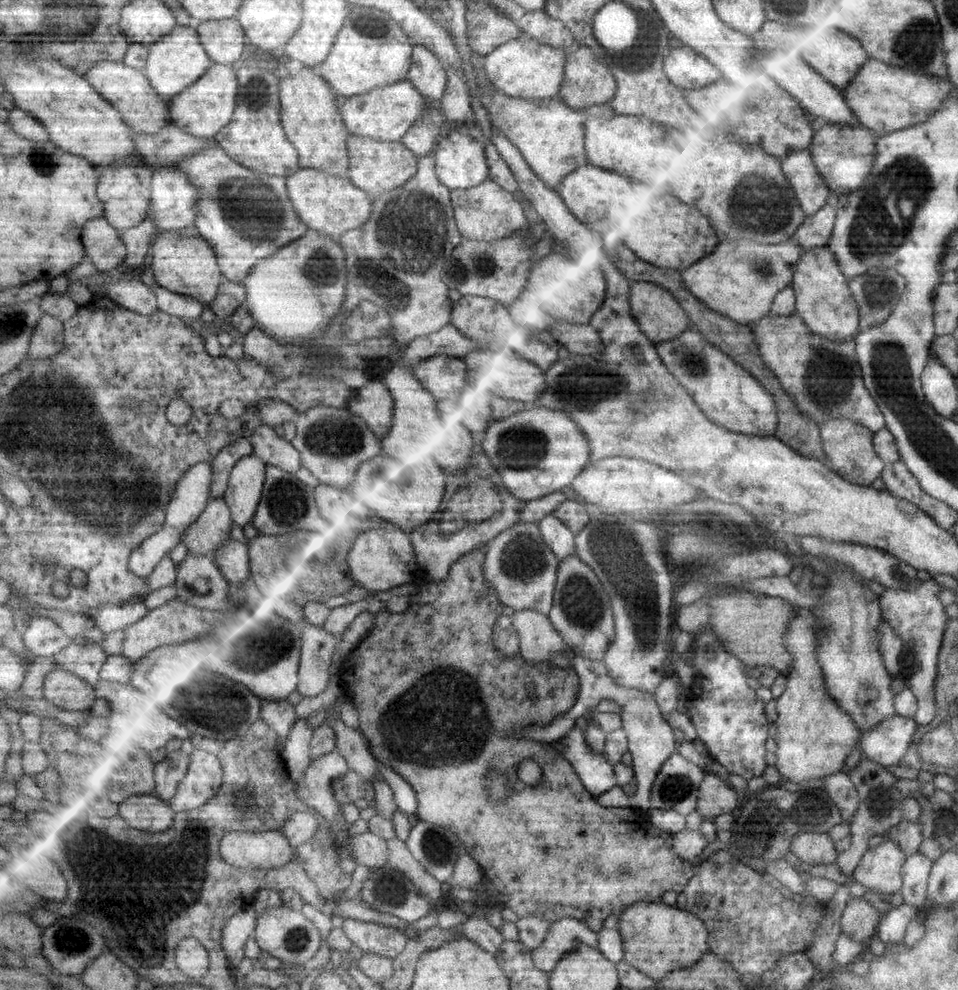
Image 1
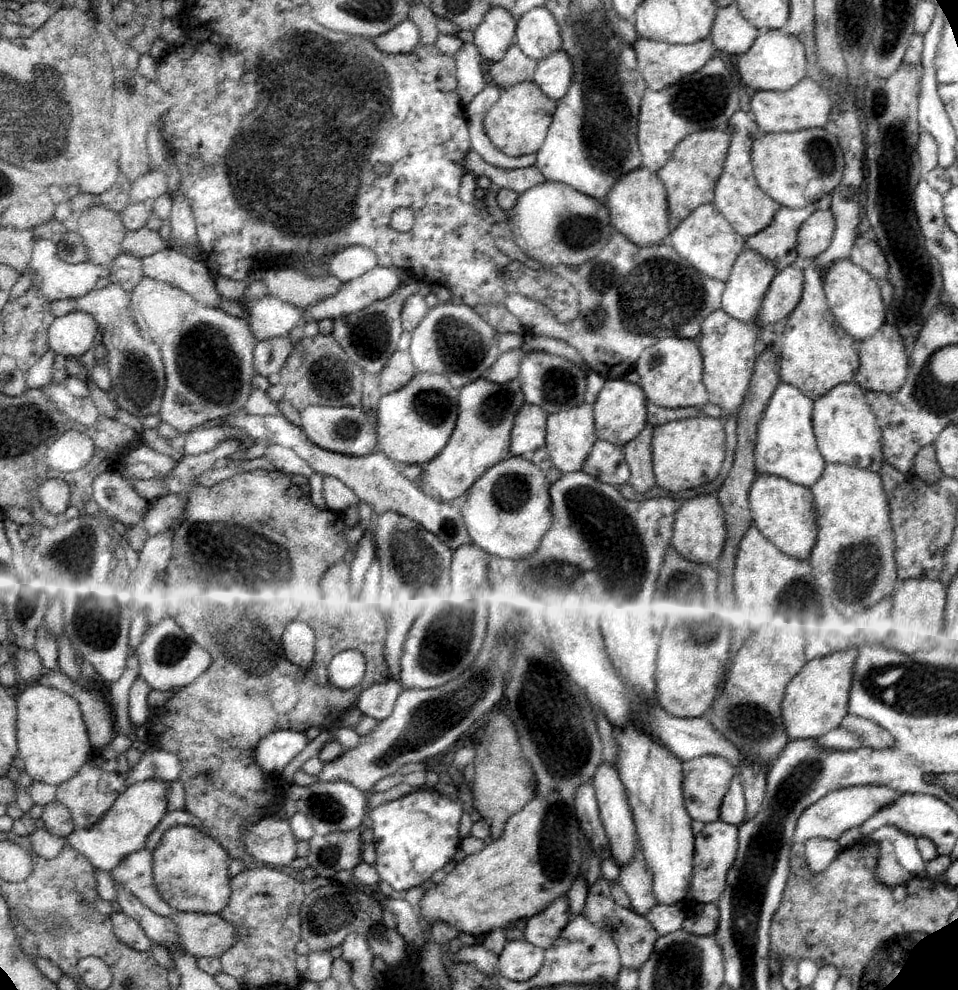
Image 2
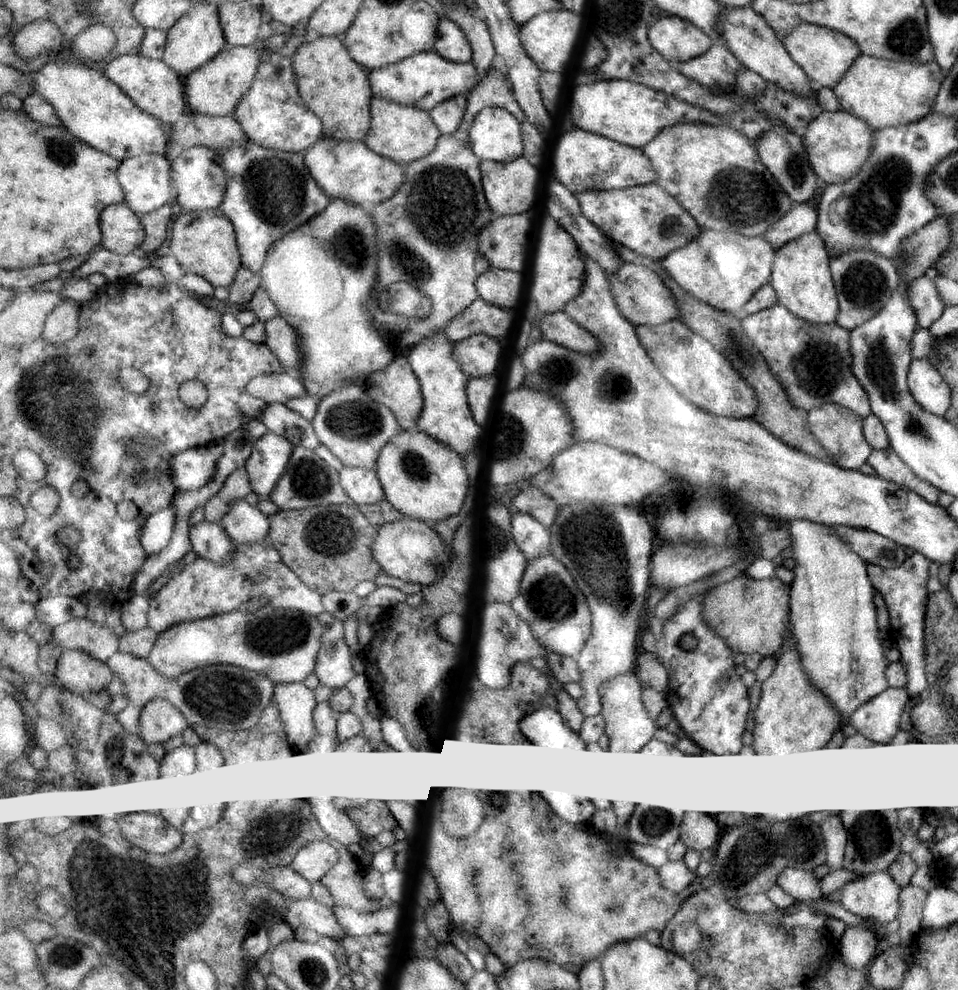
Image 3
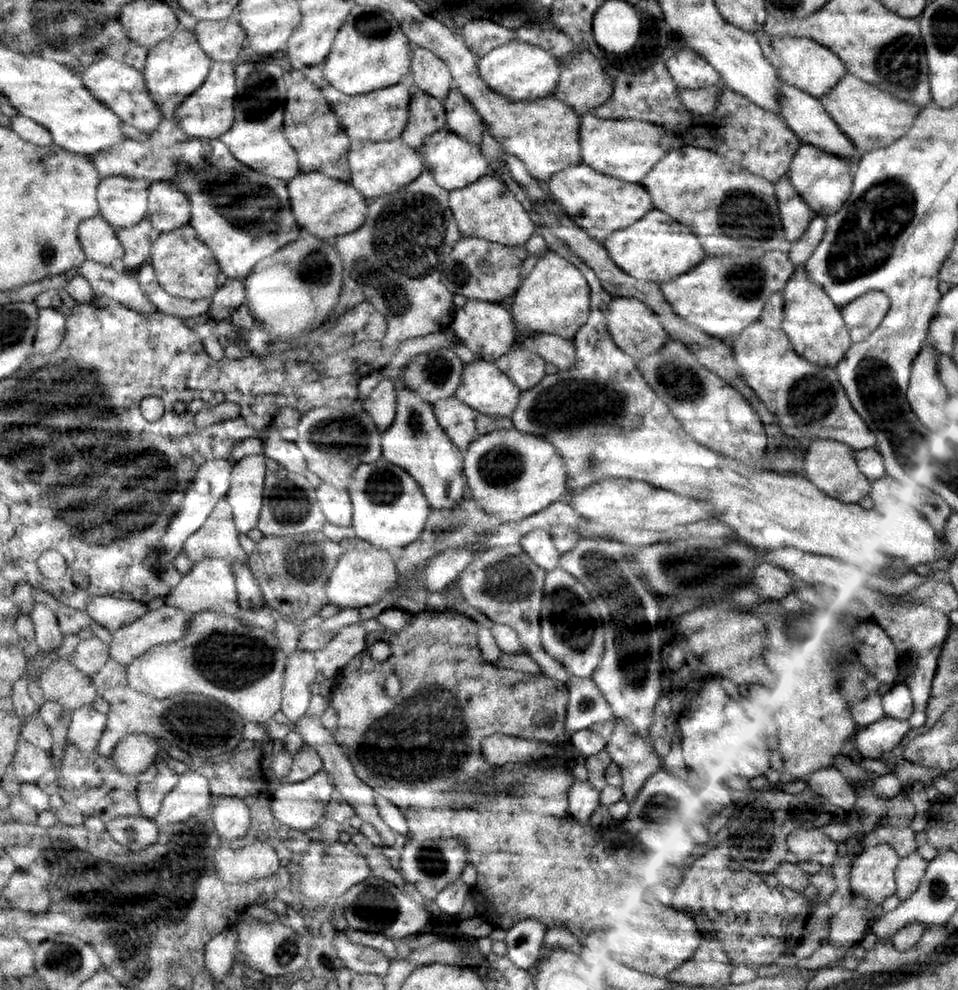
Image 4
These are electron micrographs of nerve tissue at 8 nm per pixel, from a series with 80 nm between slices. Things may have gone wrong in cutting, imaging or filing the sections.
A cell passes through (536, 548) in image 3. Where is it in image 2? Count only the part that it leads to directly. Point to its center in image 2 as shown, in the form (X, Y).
(470, 567)

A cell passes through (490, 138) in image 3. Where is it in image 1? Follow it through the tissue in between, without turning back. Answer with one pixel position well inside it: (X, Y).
(462, 162)

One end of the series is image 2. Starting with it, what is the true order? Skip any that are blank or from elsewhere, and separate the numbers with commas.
2, 4, 1, 3

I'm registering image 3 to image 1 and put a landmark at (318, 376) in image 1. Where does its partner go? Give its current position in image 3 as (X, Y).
(338, 357)

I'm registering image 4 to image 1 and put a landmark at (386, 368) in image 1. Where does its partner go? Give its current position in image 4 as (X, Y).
(388, 369)

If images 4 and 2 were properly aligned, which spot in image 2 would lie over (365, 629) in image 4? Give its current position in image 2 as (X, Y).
(303, 467)

